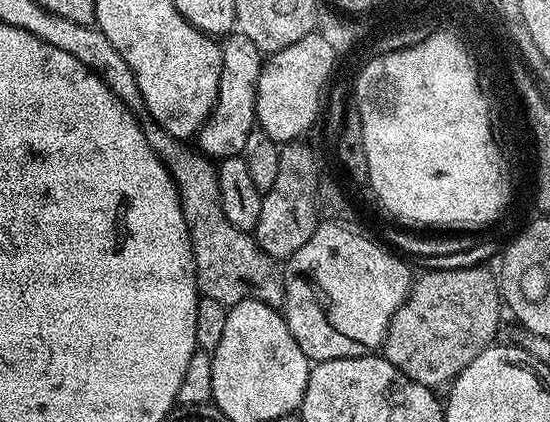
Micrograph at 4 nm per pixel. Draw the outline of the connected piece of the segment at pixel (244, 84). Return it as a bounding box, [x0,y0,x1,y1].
[201,31,265,158]

